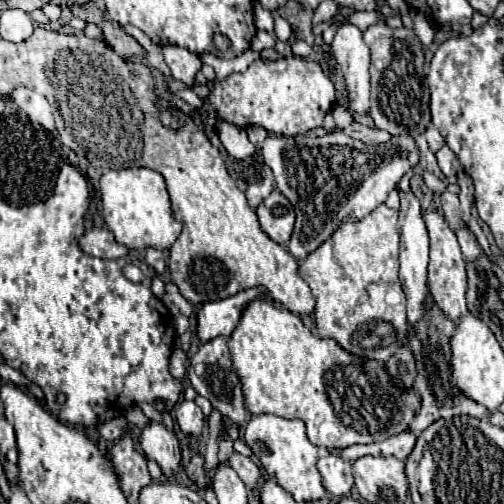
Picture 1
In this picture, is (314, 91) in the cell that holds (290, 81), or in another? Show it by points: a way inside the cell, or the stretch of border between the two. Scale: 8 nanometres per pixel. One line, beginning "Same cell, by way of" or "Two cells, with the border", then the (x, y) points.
Same cell, by way of (302, 87)

